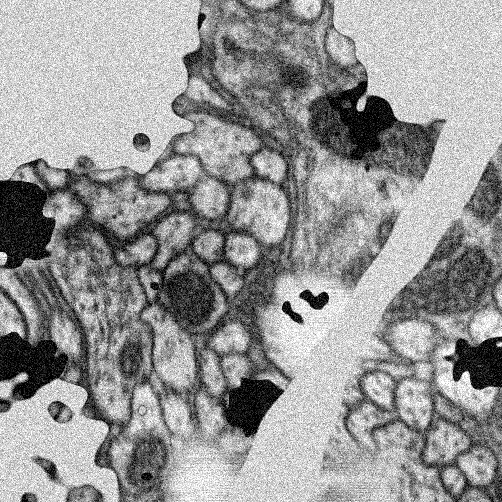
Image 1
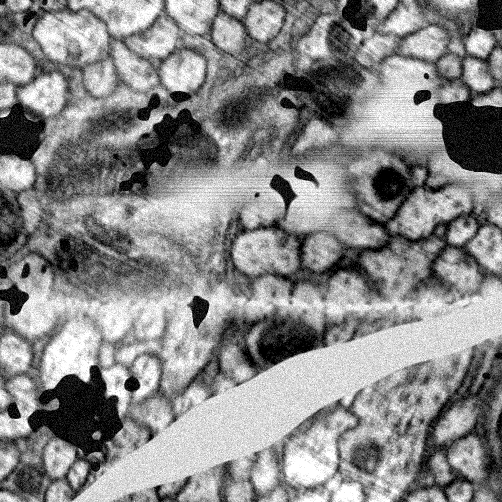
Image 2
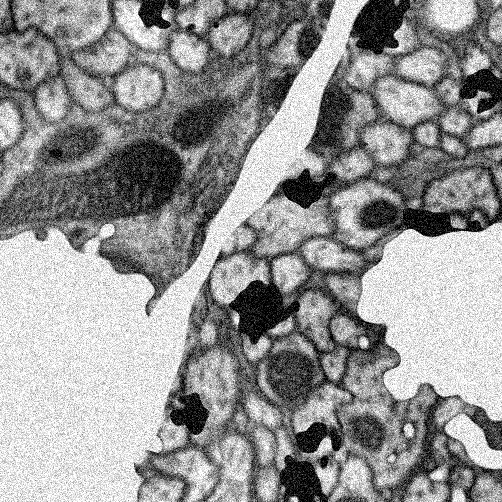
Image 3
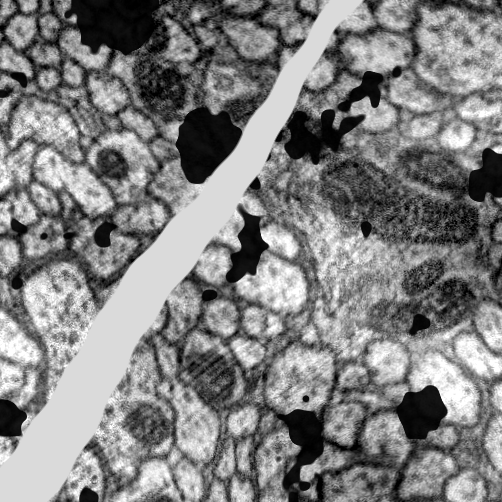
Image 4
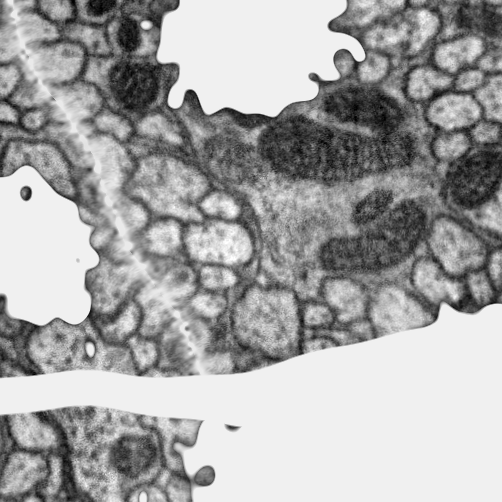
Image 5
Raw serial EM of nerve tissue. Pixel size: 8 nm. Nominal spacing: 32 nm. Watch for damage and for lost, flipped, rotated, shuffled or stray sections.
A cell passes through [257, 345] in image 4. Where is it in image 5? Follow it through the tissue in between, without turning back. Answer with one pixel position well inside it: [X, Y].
[212, 305]

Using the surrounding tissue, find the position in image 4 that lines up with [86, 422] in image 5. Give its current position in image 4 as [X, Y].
[68, 346]

